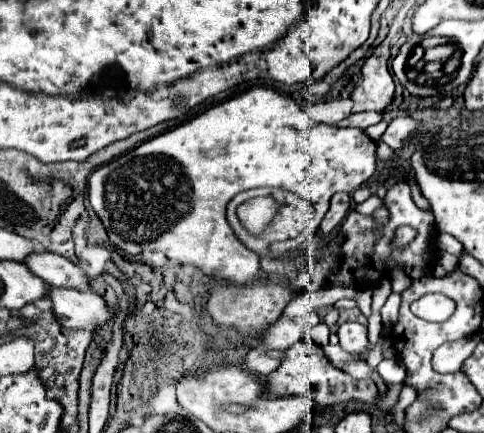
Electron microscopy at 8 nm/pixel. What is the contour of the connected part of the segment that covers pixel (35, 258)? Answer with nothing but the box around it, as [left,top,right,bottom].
[25,252,89,290]

